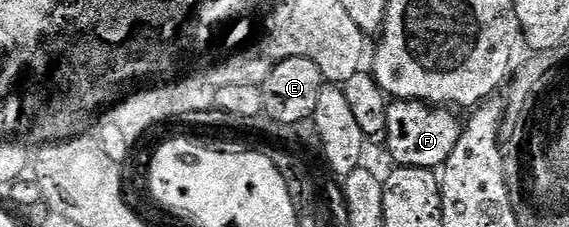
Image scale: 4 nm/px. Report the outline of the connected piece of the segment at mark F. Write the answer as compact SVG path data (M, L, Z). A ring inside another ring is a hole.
M395 100L387 107L386 134L383 137L387 143L390 156L398 167L440 169L453 152L454 146L460 141L462 121L452 113L452 109L445 106L429 105L420 100Z

